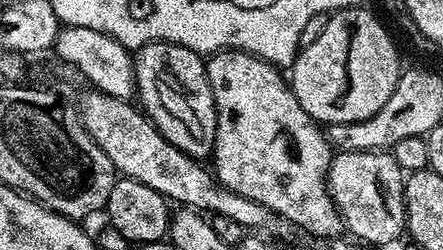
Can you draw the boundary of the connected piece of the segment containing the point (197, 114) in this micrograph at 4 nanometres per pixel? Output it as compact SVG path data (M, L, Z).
M151 42L135 51L132 67L136 73L136 93L139 109L143 110L147 118L158 128L158 132L174 148L186 152L191 158L204 160L212 154L216 143L216 105L208 79L208 67L205 59L190 48L179 46L173 42Z

